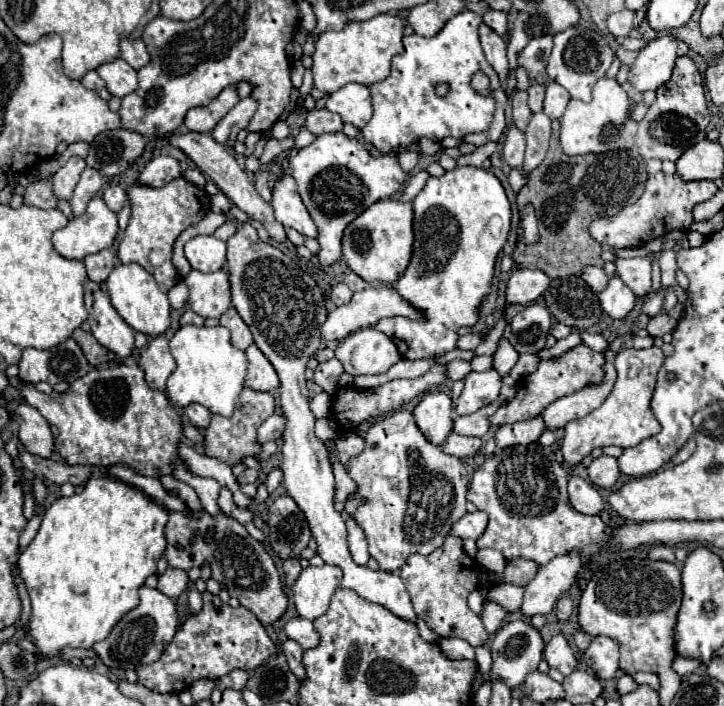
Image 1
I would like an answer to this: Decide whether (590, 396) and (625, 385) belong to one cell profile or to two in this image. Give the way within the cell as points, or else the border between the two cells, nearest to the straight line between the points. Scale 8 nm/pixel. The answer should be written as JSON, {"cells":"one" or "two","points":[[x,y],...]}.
{"cells":"two","points":[[575,419],[585,417],[593,409],[597,409],[597,407],[600,407],[605,402],[609,393],[613,390],[617,378],[614,366],[615,360]]}

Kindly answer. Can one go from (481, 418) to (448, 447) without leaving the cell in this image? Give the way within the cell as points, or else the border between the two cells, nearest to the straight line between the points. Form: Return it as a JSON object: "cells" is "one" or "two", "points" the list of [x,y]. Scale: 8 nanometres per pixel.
{"cells":"two","points":[[452,432],[457,433],[457,435],[482,438]]}

